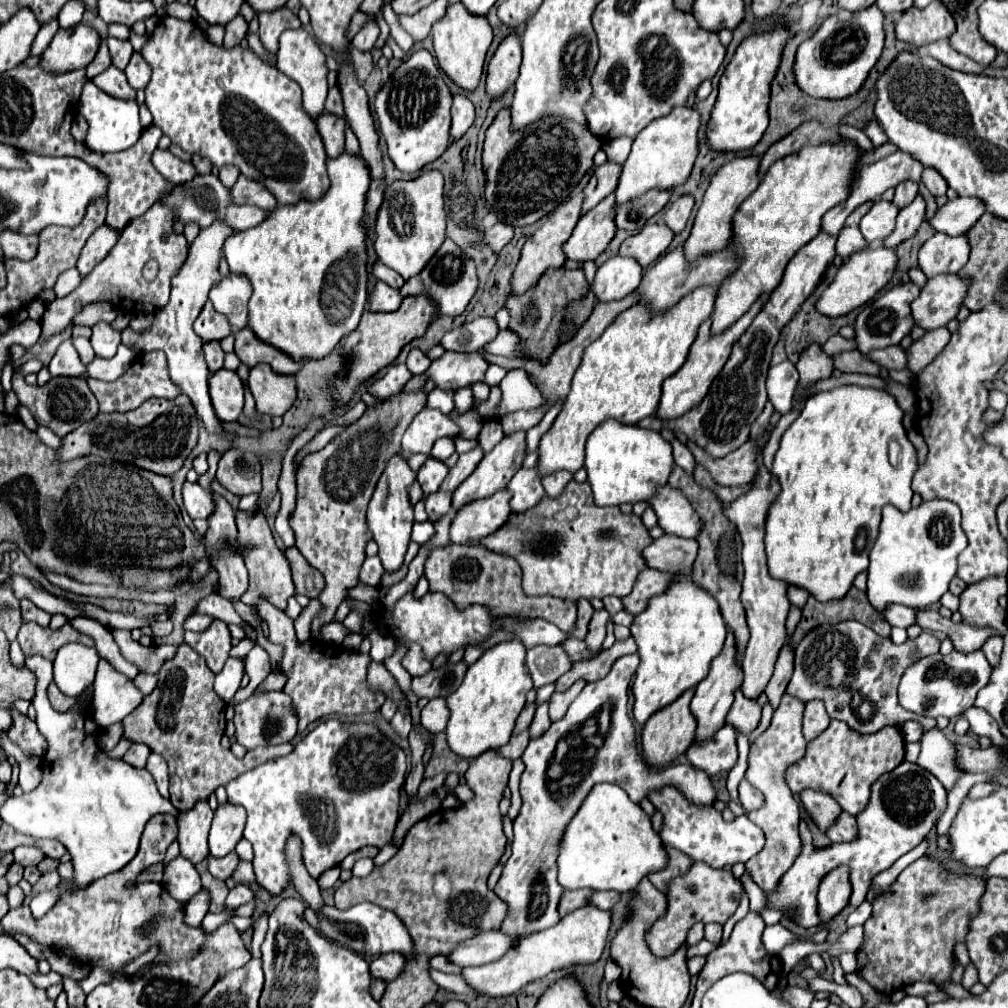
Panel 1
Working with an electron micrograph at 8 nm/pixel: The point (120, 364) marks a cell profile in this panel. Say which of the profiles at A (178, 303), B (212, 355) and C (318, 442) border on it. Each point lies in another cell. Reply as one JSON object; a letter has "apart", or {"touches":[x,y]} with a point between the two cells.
{"A":{"touches":[131,346]},"B":"apart","C":"apart"}

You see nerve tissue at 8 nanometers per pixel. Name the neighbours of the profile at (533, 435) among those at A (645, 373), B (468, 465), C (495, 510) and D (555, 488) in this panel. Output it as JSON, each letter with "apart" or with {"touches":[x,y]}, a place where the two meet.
{"A":{"touches":[551,425]},"B":"apart","C":"apart","D":"apart"}

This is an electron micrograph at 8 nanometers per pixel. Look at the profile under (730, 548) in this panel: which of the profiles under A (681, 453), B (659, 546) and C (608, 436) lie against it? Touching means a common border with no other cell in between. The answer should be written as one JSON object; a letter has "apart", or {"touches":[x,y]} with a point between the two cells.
{"A":{"touches":[684,470]},"B":{"touches":[696,556]},"C":{"touches":[671,474]}}

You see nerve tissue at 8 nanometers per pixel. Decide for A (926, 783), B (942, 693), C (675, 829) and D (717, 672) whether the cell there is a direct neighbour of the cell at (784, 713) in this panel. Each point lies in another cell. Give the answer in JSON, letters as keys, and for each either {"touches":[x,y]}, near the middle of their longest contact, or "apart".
{"A":{"touches":[794,860]},"B":"apart","C":{"touches":[763,836]},"D":"apart"}

